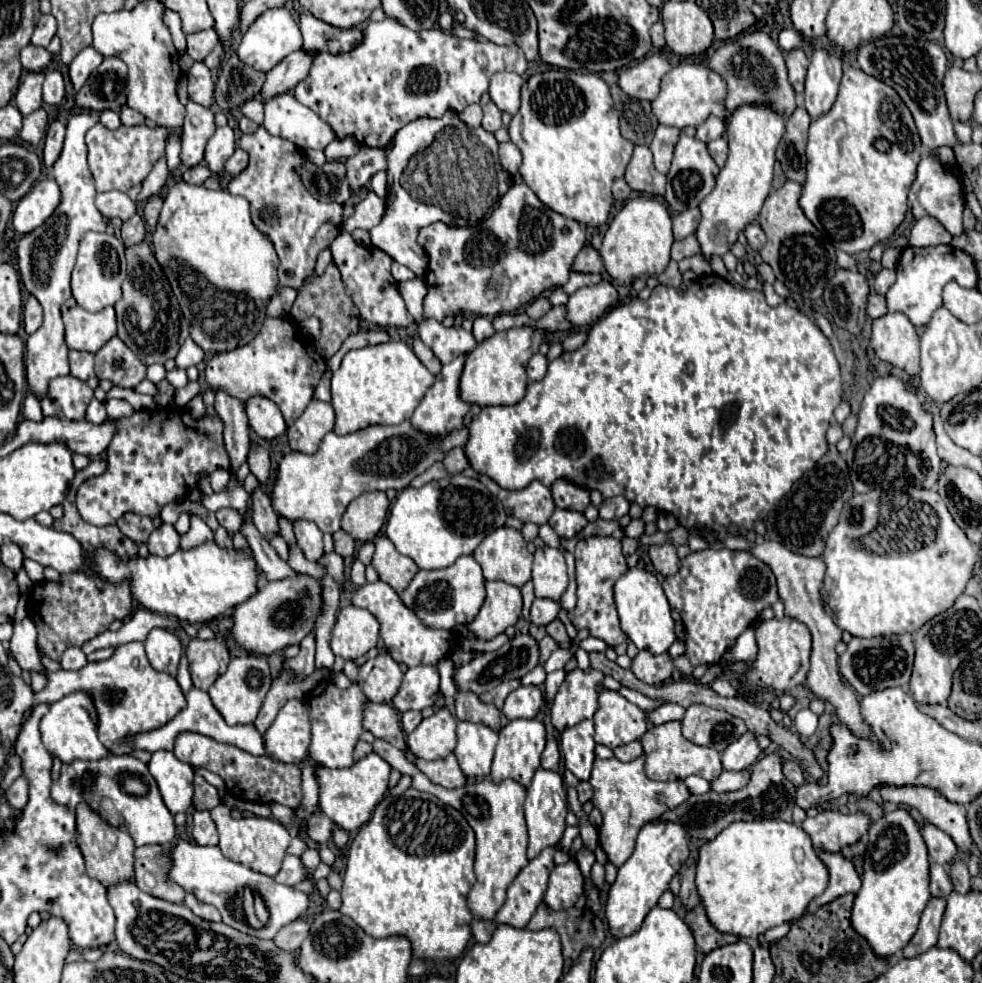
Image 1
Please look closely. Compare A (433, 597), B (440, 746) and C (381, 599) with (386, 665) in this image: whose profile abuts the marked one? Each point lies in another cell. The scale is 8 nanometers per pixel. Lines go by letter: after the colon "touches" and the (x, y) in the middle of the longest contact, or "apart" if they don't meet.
A: apart
B: apart
C: touches (394, 659)

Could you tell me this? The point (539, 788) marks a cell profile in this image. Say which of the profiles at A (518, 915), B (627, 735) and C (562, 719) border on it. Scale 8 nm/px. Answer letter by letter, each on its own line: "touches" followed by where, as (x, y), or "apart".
A: touches (542, 850)
B: apart
C: apart

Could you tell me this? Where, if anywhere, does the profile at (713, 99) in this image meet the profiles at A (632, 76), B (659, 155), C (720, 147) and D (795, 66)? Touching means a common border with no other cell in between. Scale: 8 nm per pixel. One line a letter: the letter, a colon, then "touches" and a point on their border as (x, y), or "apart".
A: touches (659, 85)
B: touches (671, 126)
C: apart
D: apart

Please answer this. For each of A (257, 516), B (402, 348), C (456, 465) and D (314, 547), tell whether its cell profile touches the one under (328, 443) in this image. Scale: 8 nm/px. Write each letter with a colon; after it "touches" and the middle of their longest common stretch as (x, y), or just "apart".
A: touches (271, 504)
B: touches (369, 427)
C: touches (450, 449)
D: touches (312, 522)

